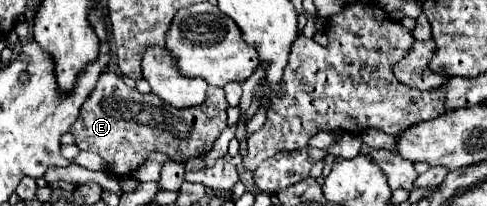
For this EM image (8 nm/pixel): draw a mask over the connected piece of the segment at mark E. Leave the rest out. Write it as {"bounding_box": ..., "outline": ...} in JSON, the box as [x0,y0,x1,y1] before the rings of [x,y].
{"bounding_box":[69,71,227,177],"outline":[[[105,71],[101,73],[91,97],[81,107],[81,113],[69,133],[75,135],[75,145],[79,149],[97,153],[111,175],[129,177],[145,163],[151,151],[161,151],[175,157],[179,163],[209,153],[227,125],[227,107],[223,89],[209,87],[207,101],[203,105],[175,109],[153,93],[143,95],[137,89],[127,87],[121,75]]]}

